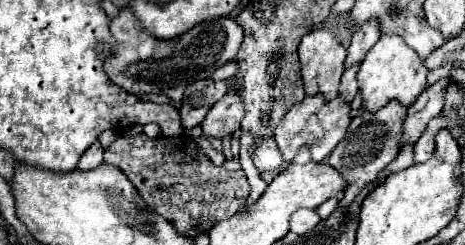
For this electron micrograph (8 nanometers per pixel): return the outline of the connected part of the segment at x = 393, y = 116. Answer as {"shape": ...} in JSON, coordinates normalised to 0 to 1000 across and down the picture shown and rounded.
{"shape":[[[837,416],[824,449],[815,449],[811,465],[772,465],[755,490],[751,531],[742,547],[742,571],[733,571],[720,612],[708,629],[708,645],[695,653],[695,669],[716,678],[746,743],[742,759],[742,800],[729,816],[729,841],[738,857],[751,857],[751,841],[759,833],[759,808],[768,808],[768,792],[811,727],[811,710],[841,661],[849,653],[849,637],[858,629],[858,563],[862,563],[862,514],[871,490],[871,457],[875,441],[862,433],[858,416]]]}

